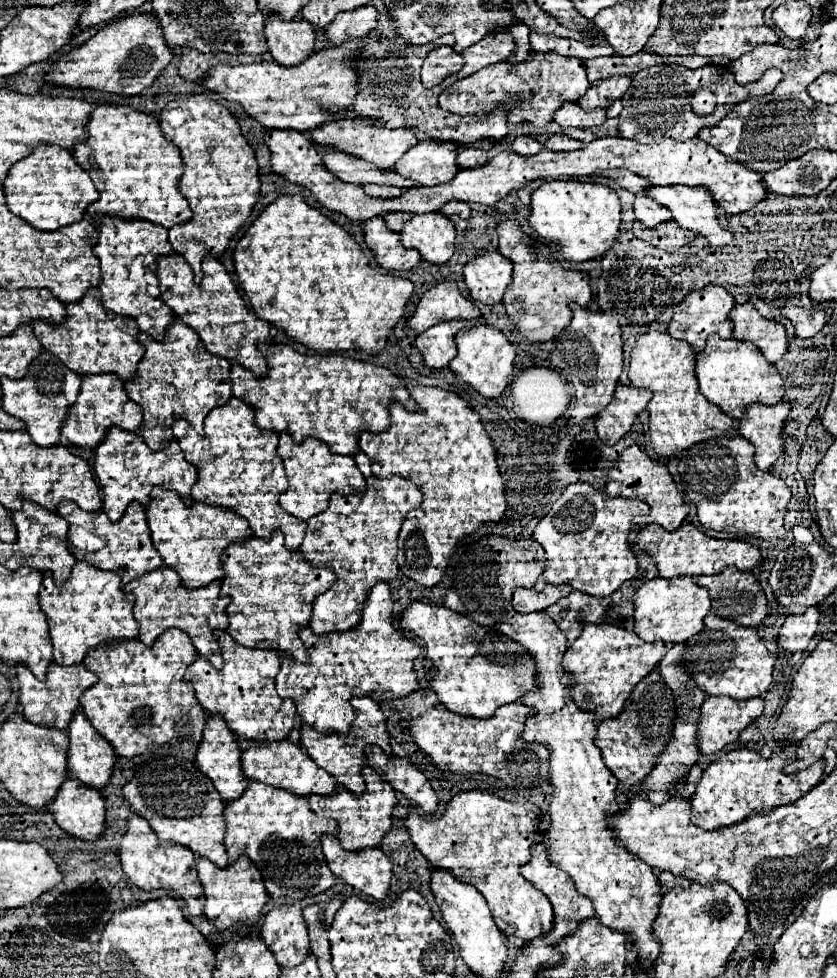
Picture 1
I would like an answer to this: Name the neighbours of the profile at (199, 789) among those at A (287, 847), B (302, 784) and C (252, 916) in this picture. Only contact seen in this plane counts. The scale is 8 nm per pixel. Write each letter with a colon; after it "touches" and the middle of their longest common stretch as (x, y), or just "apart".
A: touches (224, 834)
B: apart
C: touches (212, 862)

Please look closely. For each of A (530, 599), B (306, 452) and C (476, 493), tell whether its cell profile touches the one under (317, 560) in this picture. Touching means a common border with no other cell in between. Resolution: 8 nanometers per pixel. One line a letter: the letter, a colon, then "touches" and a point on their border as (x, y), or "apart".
A: apart
B: touches (341, 494)
C: touches (407, 513)

